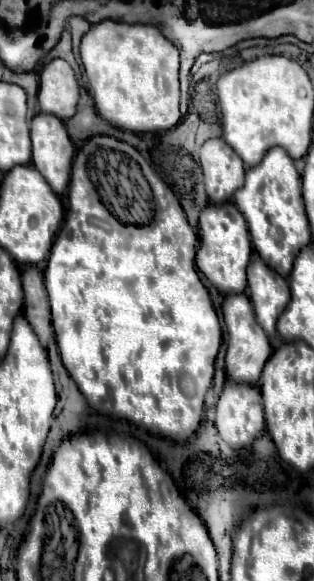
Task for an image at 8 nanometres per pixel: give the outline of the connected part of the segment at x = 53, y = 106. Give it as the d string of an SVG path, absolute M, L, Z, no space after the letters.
M53 60L41 70L39 106L41 112L67 120L75 114L79 102L79 84L73 68L65 60Z

